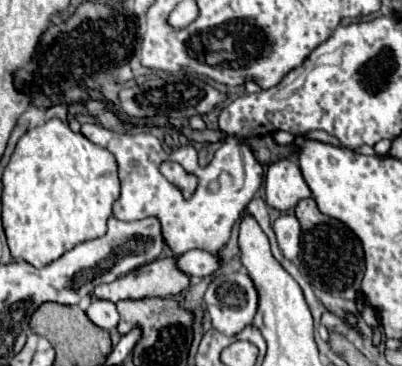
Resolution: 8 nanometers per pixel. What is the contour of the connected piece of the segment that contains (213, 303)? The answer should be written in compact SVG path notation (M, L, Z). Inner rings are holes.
M222 272L210 280L204 294L204 302L210 314L212 326L226 336L236 336L238 332L242 332L242 328L246 328L252 322L258 306L258 294L246 272Z

